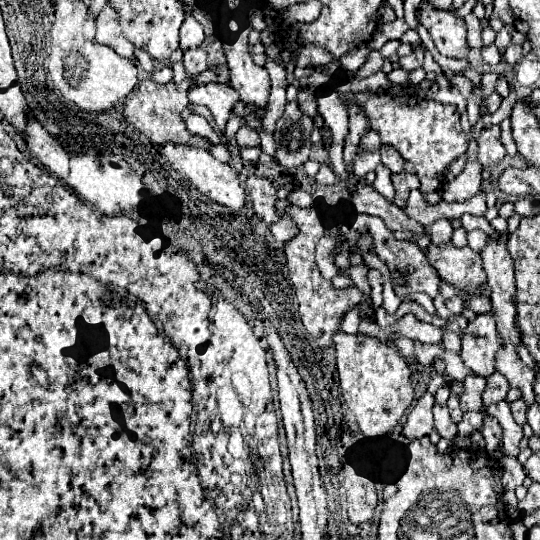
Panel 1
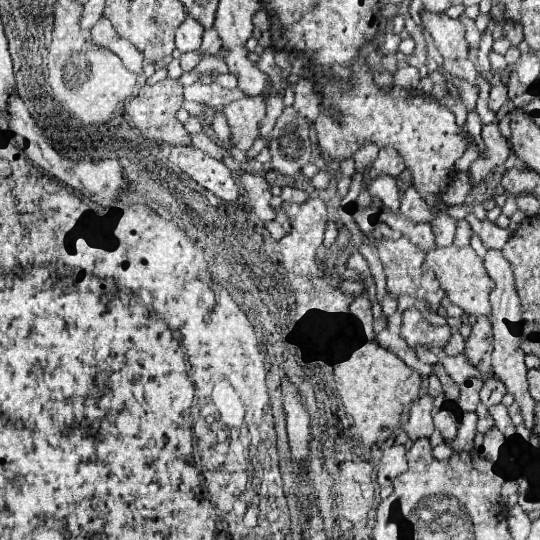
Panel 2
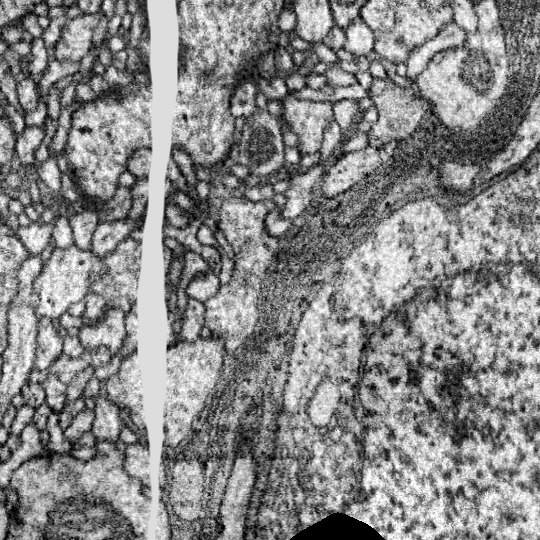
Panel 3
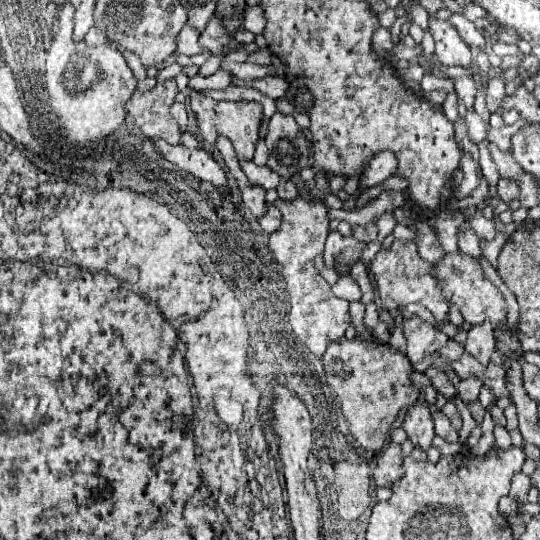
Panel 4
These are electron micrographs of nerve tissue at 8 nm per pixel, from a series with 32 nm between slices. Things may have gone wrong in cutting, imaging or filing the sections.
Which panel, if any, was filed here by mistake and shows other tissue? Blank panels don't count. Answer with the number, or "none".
none

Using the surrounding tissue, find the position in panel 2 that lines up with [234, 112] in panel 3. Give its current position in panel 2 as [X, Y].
[314, 112]

